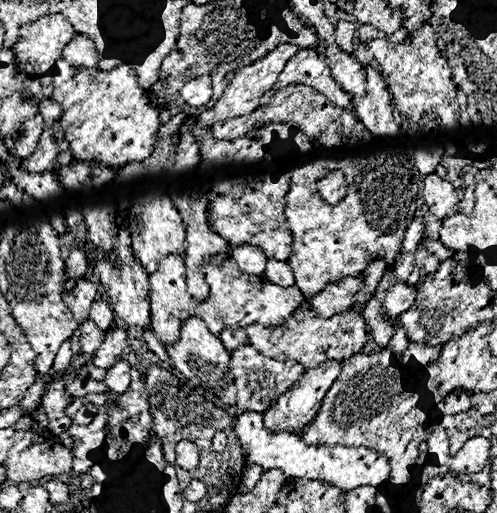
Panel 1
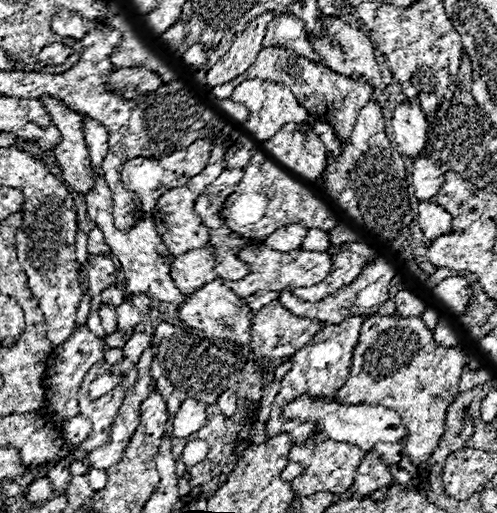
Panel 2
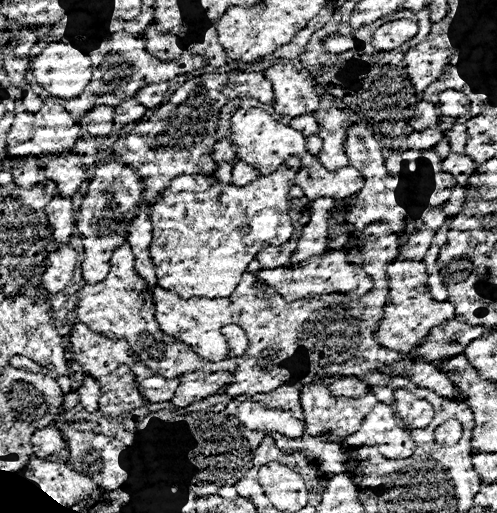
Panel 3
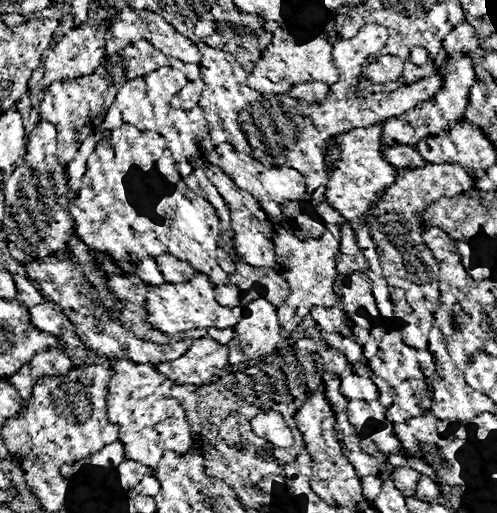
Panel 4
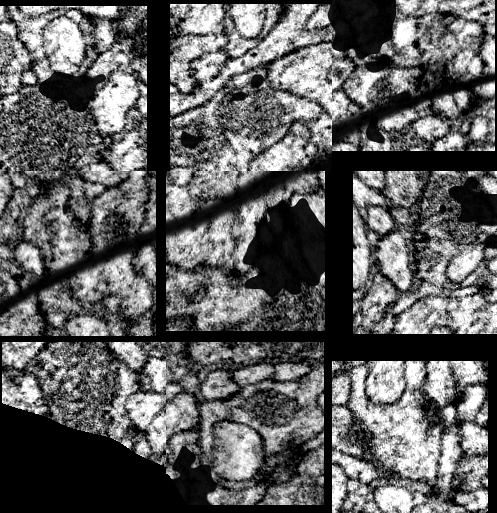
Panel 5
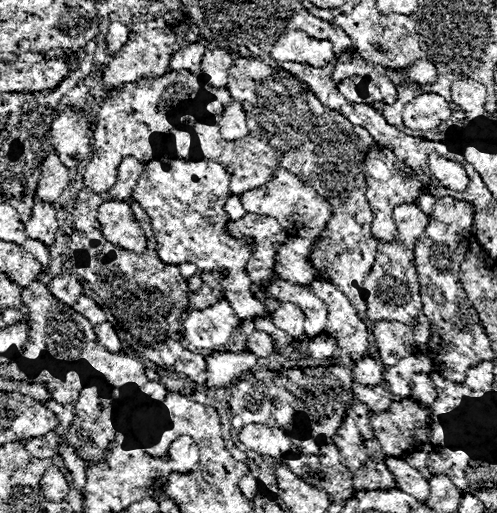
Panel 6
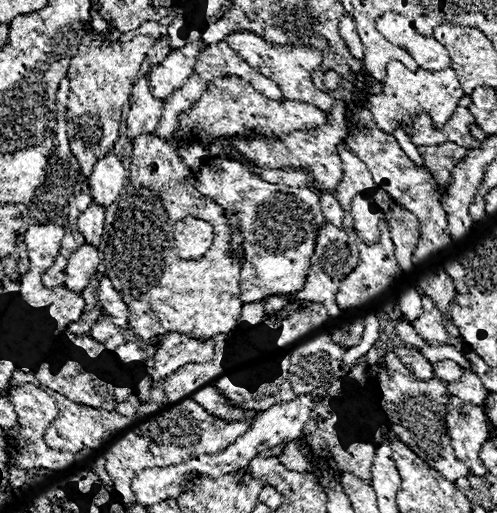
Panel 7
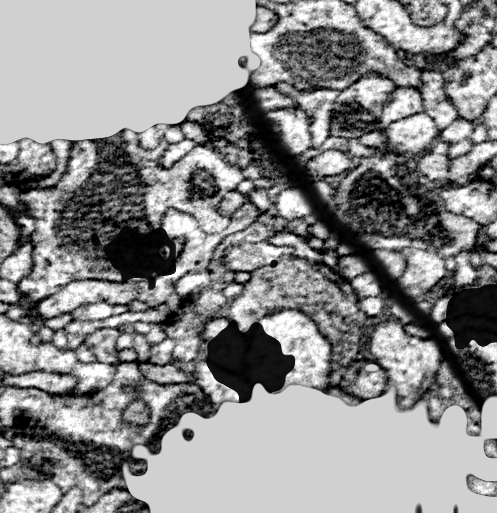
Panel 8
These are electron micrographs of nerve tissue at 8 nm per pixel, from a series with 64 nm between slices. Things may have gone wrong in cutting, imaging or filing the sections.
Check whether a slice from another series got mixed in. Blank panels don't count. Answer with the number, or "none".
8

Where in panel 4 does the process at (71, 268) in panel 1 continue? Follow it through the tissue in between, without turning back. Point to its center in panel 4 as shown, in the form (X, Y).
(352, 260)

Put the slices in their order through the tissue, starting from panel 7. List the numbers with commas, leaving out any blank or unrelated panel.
7, 1, 2, 4, 3, 5, 6

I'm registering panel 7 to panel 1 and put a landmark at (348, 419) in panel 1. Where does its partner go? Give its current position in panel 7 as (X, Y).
(177, 436)

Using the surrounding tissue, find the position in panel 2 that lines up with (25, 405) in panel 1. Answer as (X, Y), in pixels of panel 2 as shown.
(35, 387)

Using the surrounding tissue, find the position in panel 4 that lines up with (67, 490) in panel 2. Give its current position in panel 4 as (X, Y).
(404, 492)

